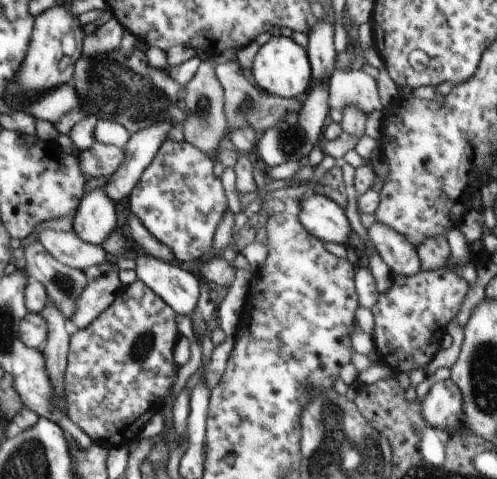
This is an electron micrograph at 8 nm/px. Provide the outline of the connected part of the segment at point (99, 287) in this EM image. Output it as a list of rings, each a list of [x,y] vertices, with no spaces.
[[[116,272],[103,274],[98,280],[89,282],[76,302],[70,321],[79,330],[90,327],[90,324],[110,307],[121,288],[122,282]]]

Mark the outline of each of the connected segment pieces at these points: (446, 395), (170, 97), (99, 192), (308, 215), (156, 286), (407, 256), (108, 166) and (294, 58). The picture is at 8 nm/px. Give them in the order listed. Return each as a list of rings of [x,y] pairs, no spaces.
[[[451,380],[432,384],[430,392],[421,399],[422,417],[434,427],[447,431],[463,430],[461,393]]]
[[[126,30],[121,46],[111,54],[86,55],[83,53],[76,63],[73,79],[69,82],[77,90],[79,109],[87,115],[95,114],[98,119],[116,121],[124,126],[130,134],[144,131],[156,124],[171,121],[172,125],[179,125],[188,119],[186,89],[175,82],[169,73],[150,66],[146,54],[137,48],[138,39]]]
[[[104,188],[86,190],[73,220],[73,232],[86,243],[100,245],[117,229],[115,203]]]
[[[315,193],[300,201],[297,218],[300,225],[316,239],[349,245],[352,231],[344,210],[325,195]]]
[[[132,253],[138,279],[168,304],[174,313],[191,318],[200,299],[199,281],[176,264],[160,261],[148,254],[136,256]]]
[[[376,221],[368,228],[368,238],[393,276],[410,277],[422,269],[415,247],[394,228]]]
[[[95,141],[88,150],[79,152],[79,162],[87,180],[94,177],[110,177],[122,165],[126,157],[125,148]]]
[[[282,35],[271,37],[258,50],[251,71],[258,87],[269,94],[286,99],[302,99],[312,86],[312,70],[306,50],[298,46],[292,38]]]

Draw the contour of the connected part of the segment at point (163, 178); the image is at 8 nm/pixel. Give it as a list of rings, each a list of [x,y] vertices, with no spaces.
[[[167,139],[152,163],[144,170],[140,181],[131,191],[130,209],[142,222],[145,228],[157,238],[158,242],[164,244],[174,254],[180,262],[194,262],[201,260],[212,250],[212,240],[216,226],[222,219],[222,212],[226,212],[229,207],[220,177],[216,177],[212,172],[212,160],[208,154],[193,145],[182,142],[173,142]]]

